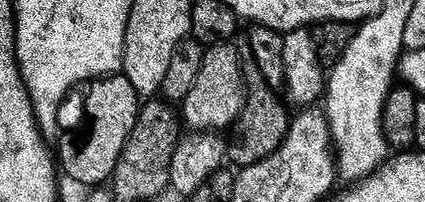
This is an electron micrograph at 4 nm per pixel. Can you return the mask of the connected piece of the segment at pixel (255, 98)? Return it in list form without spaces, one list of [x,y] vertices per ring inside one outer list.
[[[242,45],[239,53],[241,75],[245,81],[245,106],[242,107],[236,122],[231,127],[233,142],[231,138],[227,146],[227,158],[229,162],[230,160],[237,162],[238,167],[243,167],[250,166],[261,160],[263,156],[277,151],[289,127],[291,114],[286,103],[279,97],[278,91],[263,80],[263,72],[259,72],[259,64],[255,64],[249,45]]]

